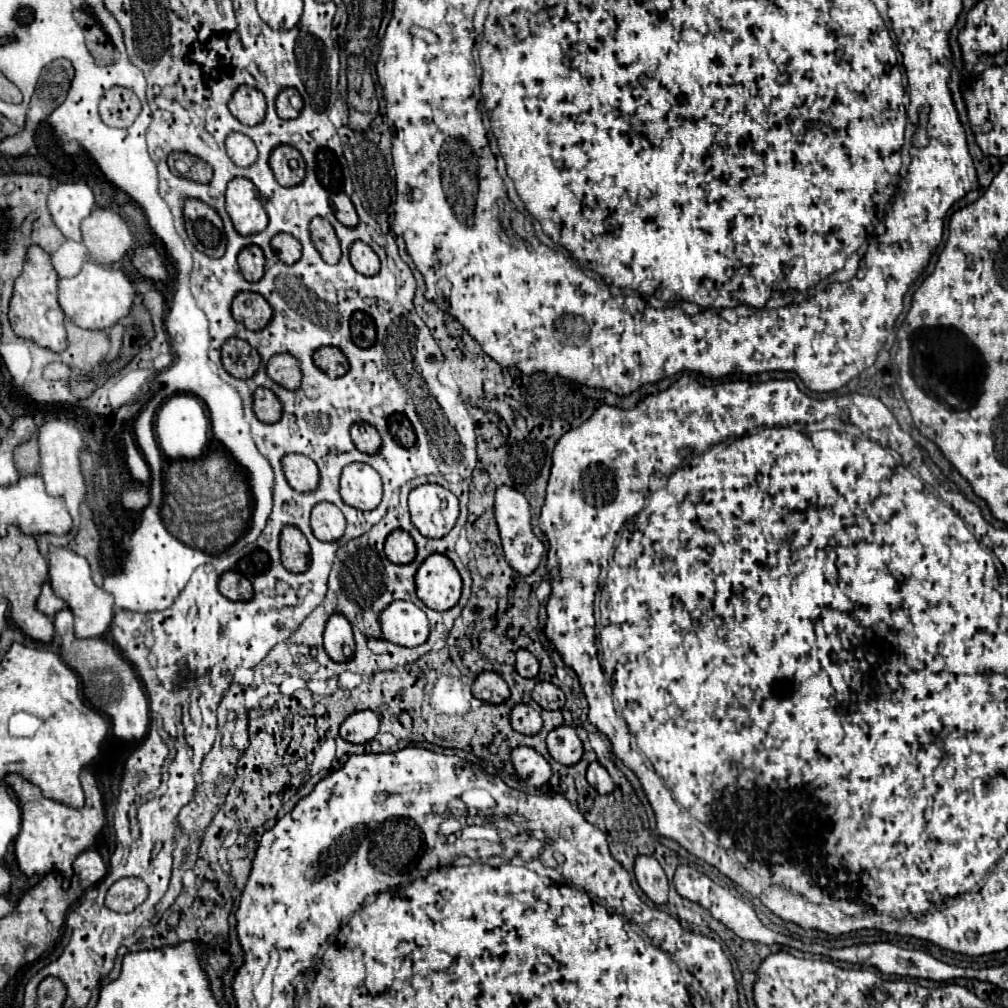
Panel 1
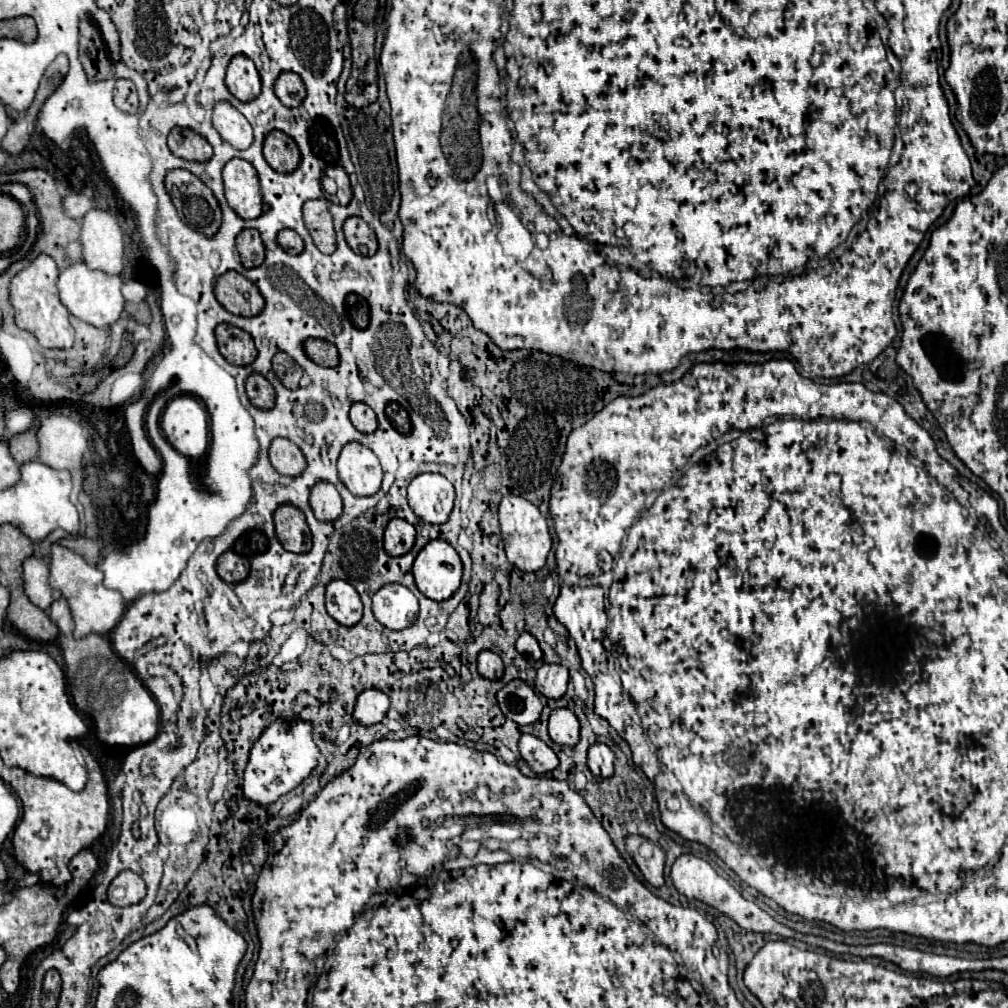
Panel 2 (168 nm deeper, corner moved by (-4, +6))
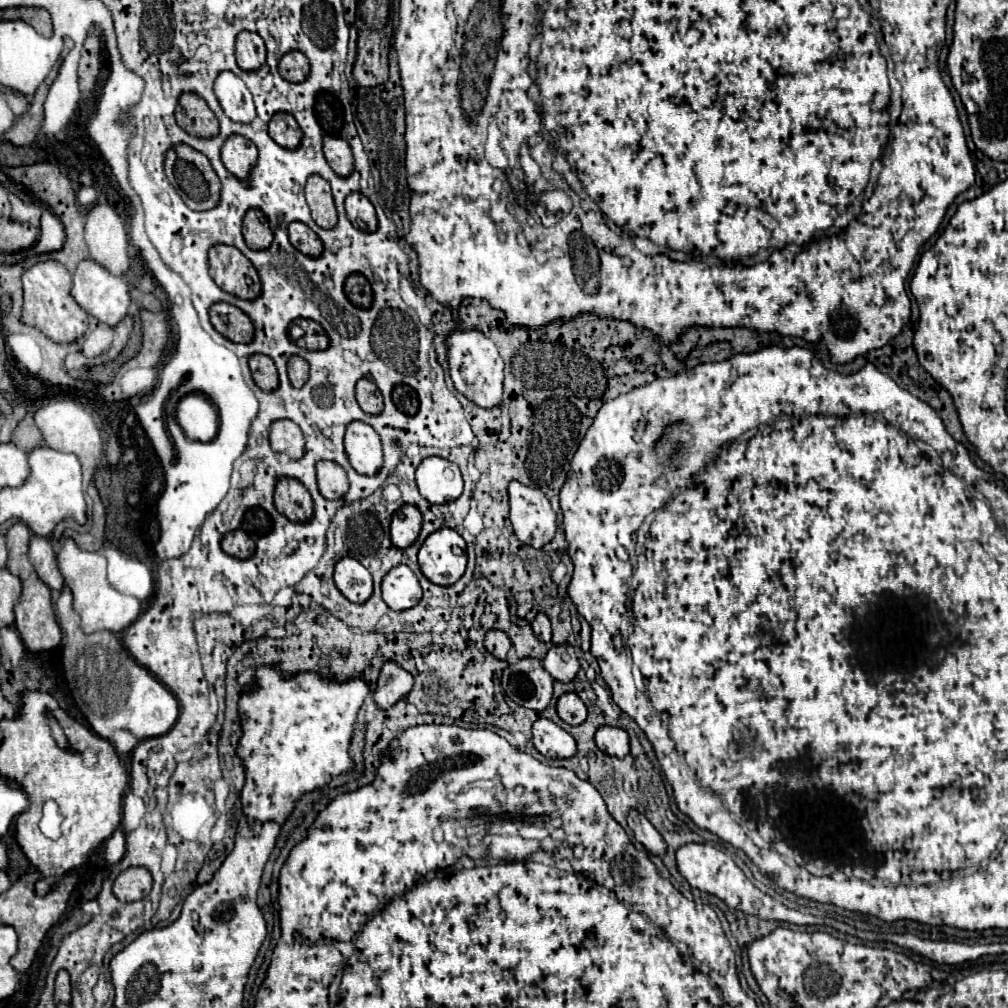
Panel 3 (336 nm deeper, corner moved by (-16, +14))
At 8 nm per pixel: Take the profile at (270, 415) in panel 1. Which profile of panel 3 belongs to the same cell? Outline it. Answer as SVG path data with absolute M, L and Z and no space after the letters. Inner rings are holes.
M262 354L252 356L250 370L252 370L252 378L258 388L266 392L272 392L278 388L278 372L276 372L274 362L268 356L262 356Z

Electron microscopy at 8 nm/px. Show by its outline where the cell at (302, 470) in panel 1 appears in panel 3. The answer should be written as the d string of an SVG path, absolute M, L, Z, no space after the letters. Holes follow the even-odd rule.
M278 420L270 426L270 444L278 454L286 454L290 460L304 456L304 436L292 420Z

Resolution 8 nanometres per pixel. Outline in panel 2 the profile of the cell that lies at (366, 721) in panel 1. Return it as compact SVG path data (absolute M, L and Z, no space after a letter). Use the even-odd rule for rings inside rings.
M368 688L358 696L356 708L354 708L354 722L364 724L364 726L372 726L384 720L386 712L390 708L390 700L382 690L376 688Z

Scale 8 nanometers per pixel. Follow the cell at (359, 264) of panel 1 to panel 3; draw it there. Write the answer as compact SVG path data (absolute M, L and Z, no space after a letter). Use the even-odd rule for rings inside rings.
M354 192L346 198L346 214L354 228L360 228L366 232L376 232L376 228L378 228L376 212L374 212L372 202L364 194Z

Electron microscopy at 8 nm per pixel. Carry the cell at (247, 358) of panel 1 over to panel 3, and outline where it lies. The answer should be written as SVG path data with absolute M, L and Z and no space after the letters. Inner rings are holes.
M218 302L210 308L210 320L212 326L228 340L238 344L250 344L254 336L254 324L252 320L236 306Z

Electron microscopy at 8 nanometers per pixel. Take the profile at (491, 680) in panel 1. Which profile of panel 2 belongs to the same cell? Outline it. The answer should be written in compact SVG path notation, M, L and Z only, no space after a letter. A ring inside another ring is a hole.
M482 650L478 654L478 672L484 676L484 678L490 678L490 680L498 680L502 678L504 674L504 664L502 664L502 658L490 650Z

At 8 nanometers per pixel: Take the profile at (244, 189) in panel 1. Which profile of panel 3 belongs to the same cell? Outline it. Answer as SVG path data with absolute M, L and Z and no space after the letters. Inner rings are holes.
M230 136L222 148L224 166L242 182L248 182L248 172L252 170L252 164L256 164L256 156L256 144L242 136Z

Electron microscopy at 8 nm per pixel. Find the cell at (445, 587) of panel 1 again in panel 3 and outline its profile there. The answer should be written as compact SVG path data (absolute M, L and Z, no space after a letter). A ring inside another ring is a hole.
M440 528L424 540L418 552L418 562L422 574L430 582L438 586L452 586L460 580L466 568L466 542L456 530Z

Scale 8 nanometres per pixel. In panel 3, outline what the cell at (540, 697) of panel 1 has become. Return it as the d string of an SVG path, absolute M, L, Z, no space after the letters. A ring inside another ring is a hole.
M570 644L552 646L544 658L544 670L558 682L572 682L576 672L580 670L580 662Z

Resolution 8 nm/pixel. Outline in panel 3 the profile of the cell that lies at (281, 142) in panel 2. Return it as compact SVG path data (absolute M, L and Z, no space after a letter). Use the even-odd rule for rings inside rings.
M286 112L274 114L274 118L268 122L268 134L276 144L280 144L286 150L294 150L302 142L302 130L298 122L294 120L292 114Z

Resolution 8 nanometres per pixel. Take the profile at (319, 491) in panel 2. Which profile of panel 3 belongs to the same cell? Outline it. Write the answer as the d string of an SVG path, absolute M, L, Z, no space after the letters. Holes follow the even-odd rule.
M318 462L316 474L318 474L320 494L326 500L340 500L350 488L344 468L336 462Z

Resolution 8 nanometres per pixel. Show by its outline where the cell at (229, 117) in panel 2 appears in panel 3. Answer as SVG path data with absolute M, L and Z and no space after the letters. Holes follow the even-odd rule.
M220 72L214 82L214 94L224 114L240 124L252 124L256 118L256 106L246 84L232 72Z

